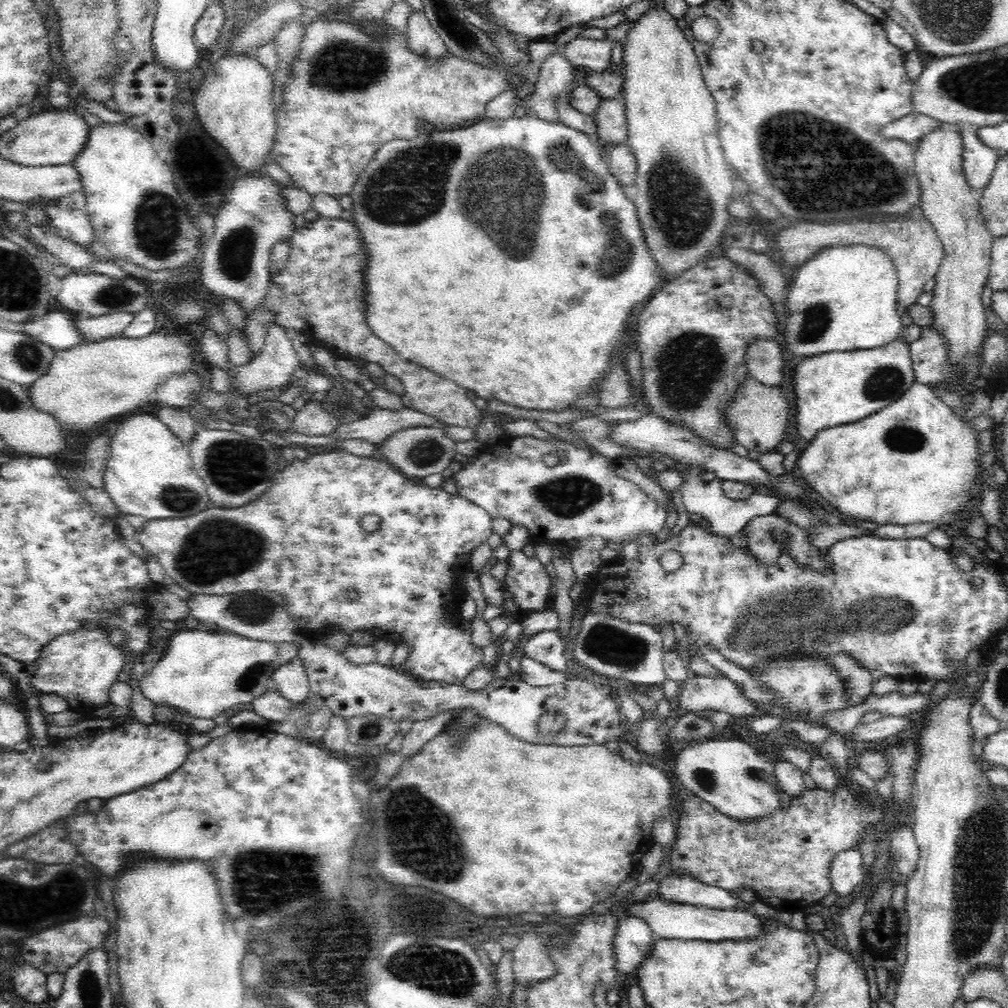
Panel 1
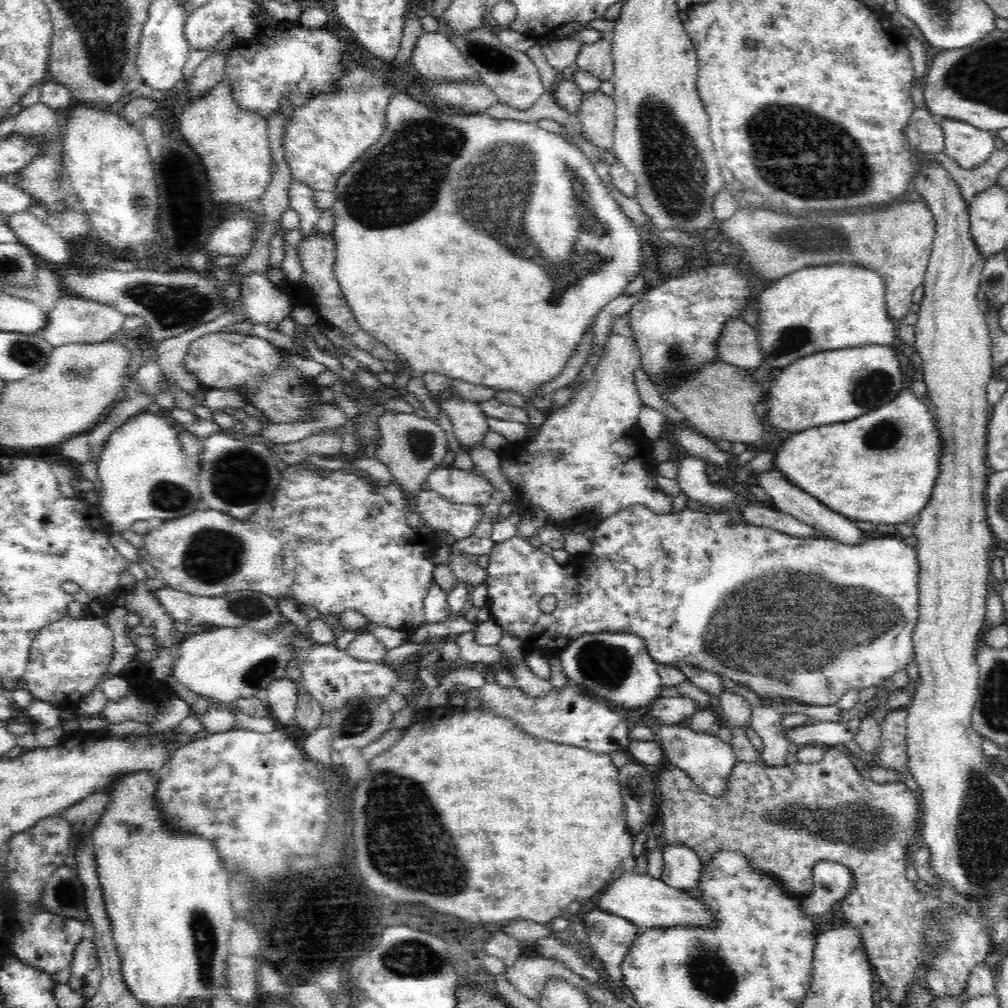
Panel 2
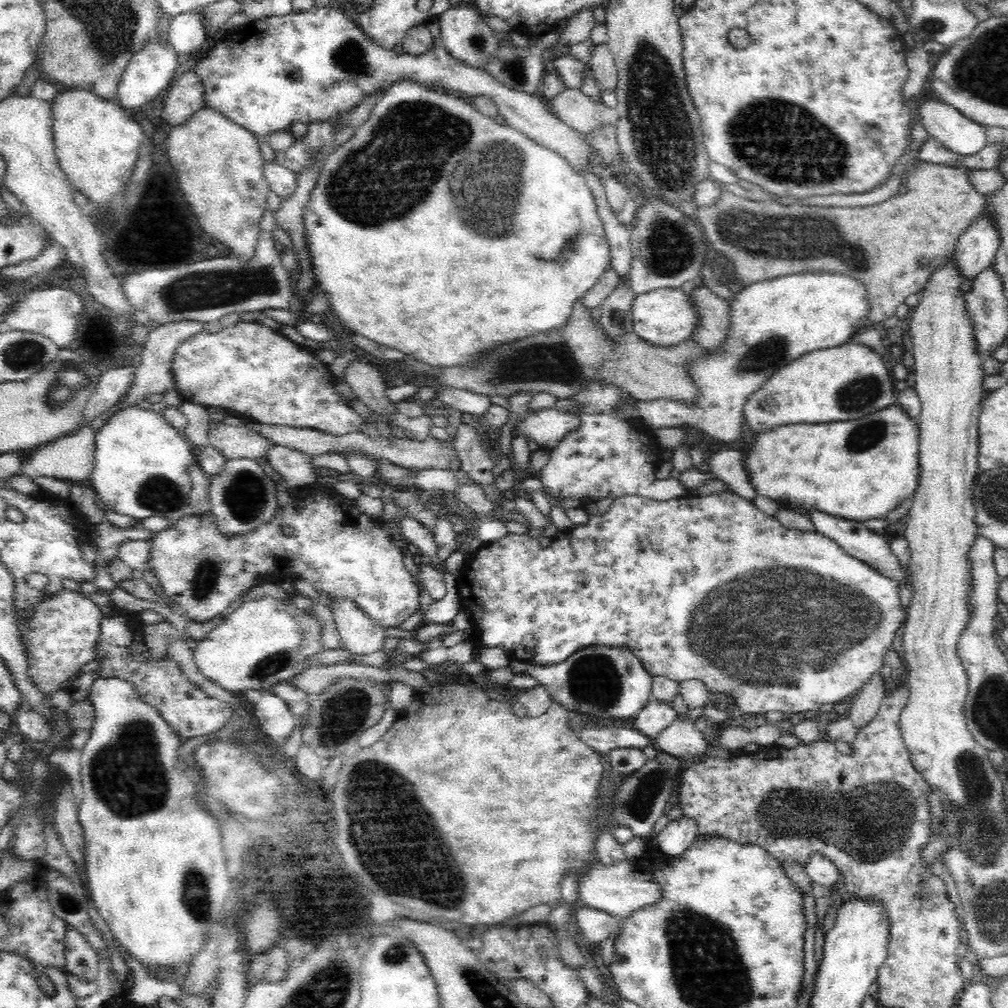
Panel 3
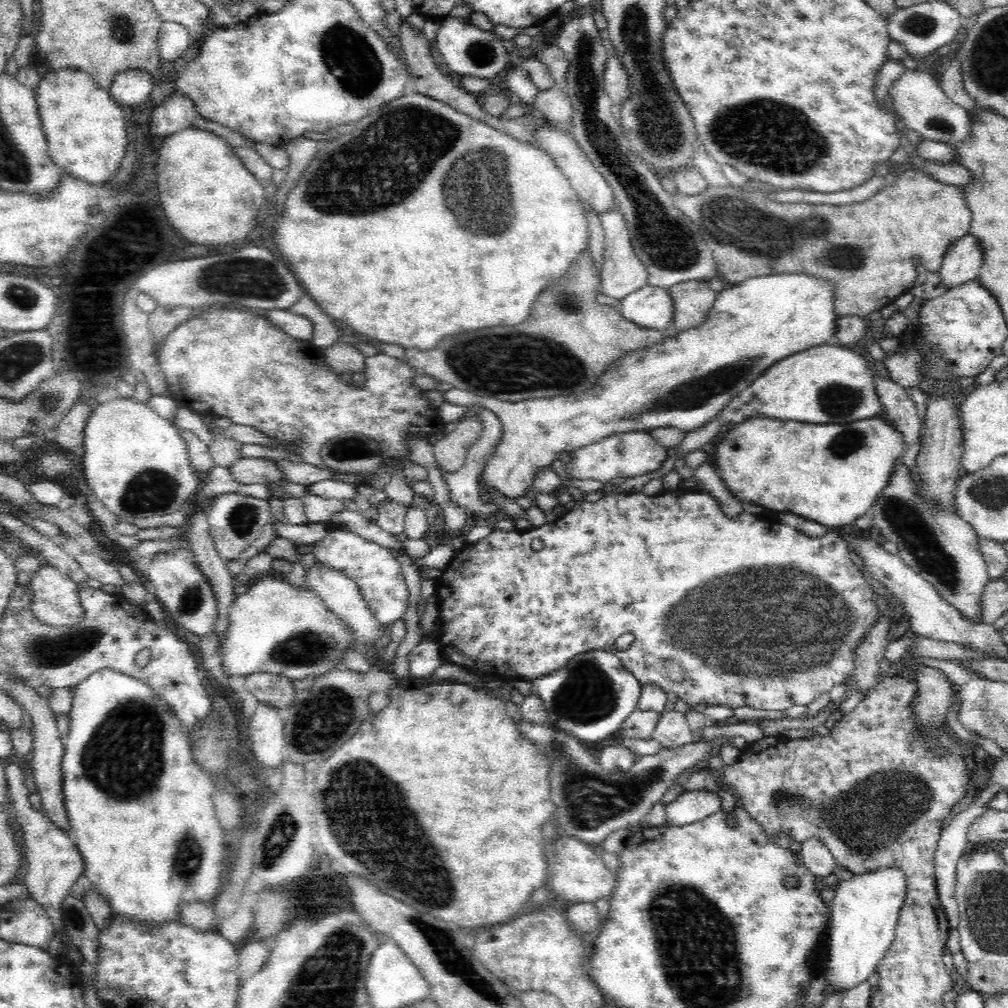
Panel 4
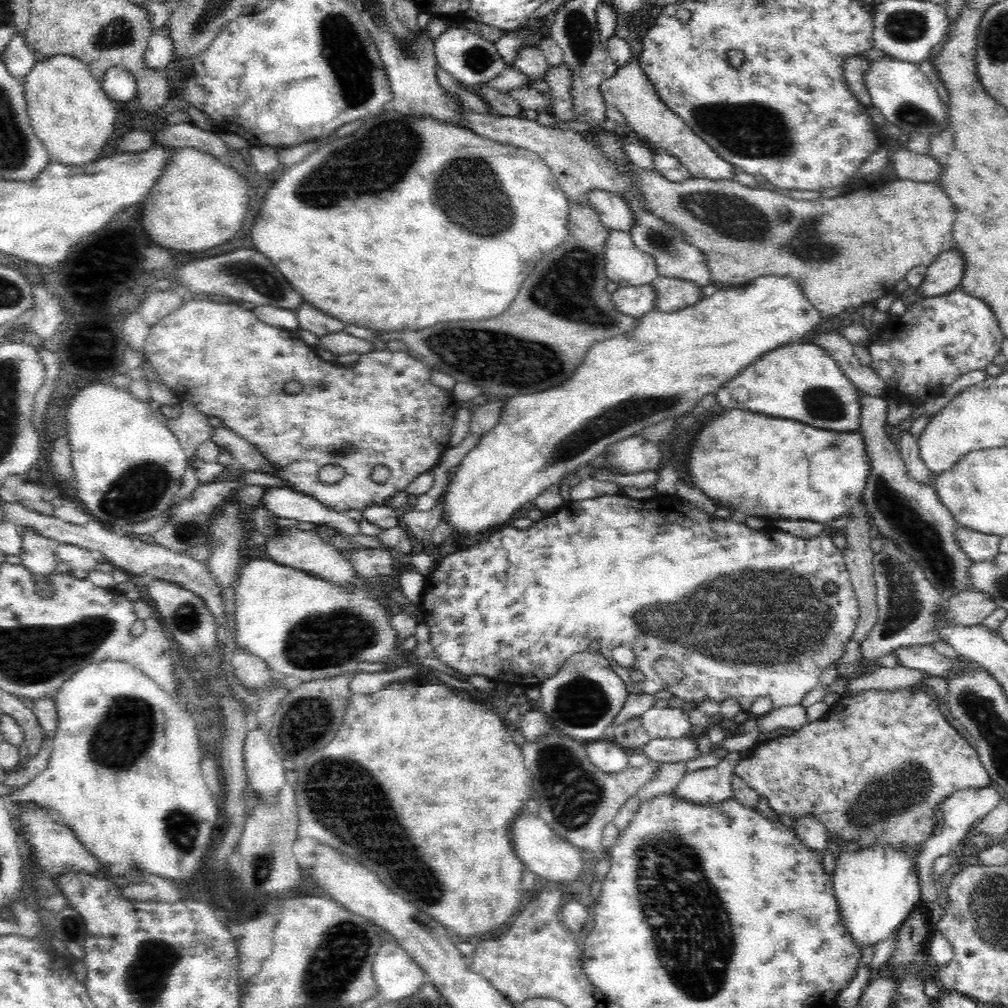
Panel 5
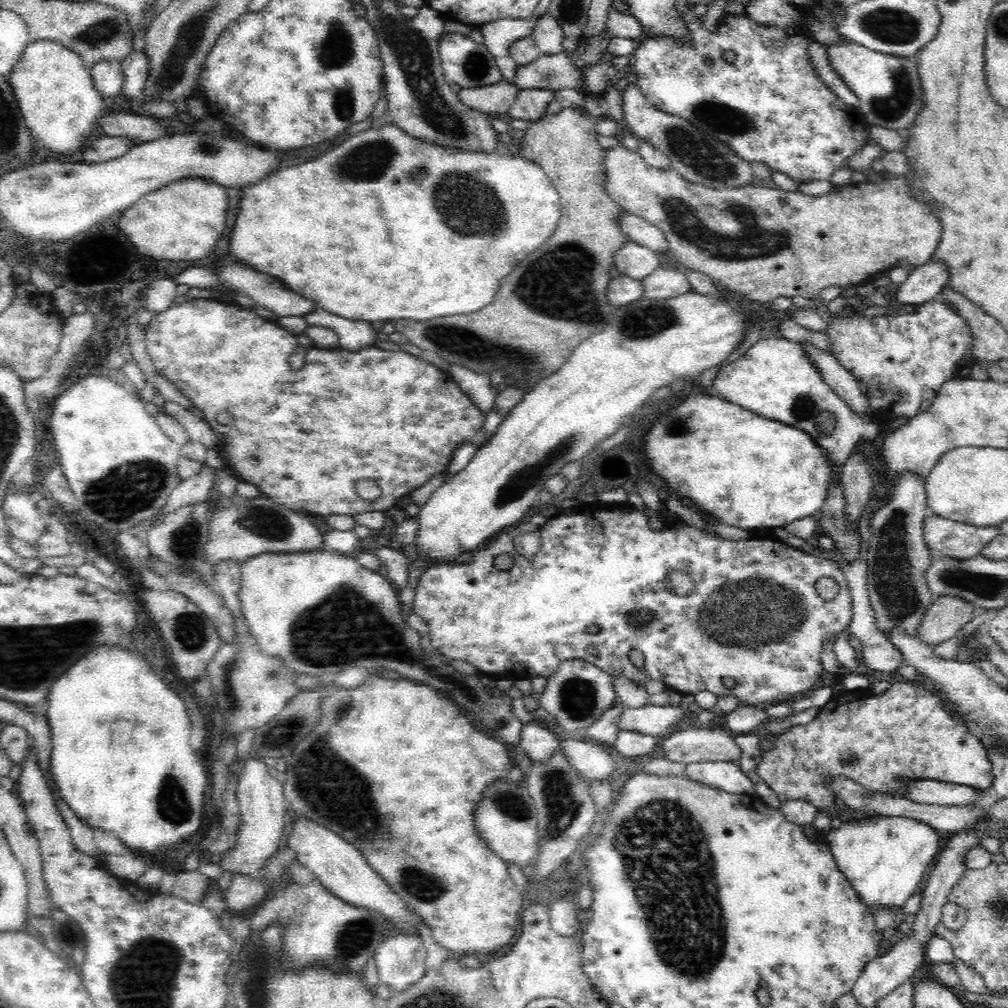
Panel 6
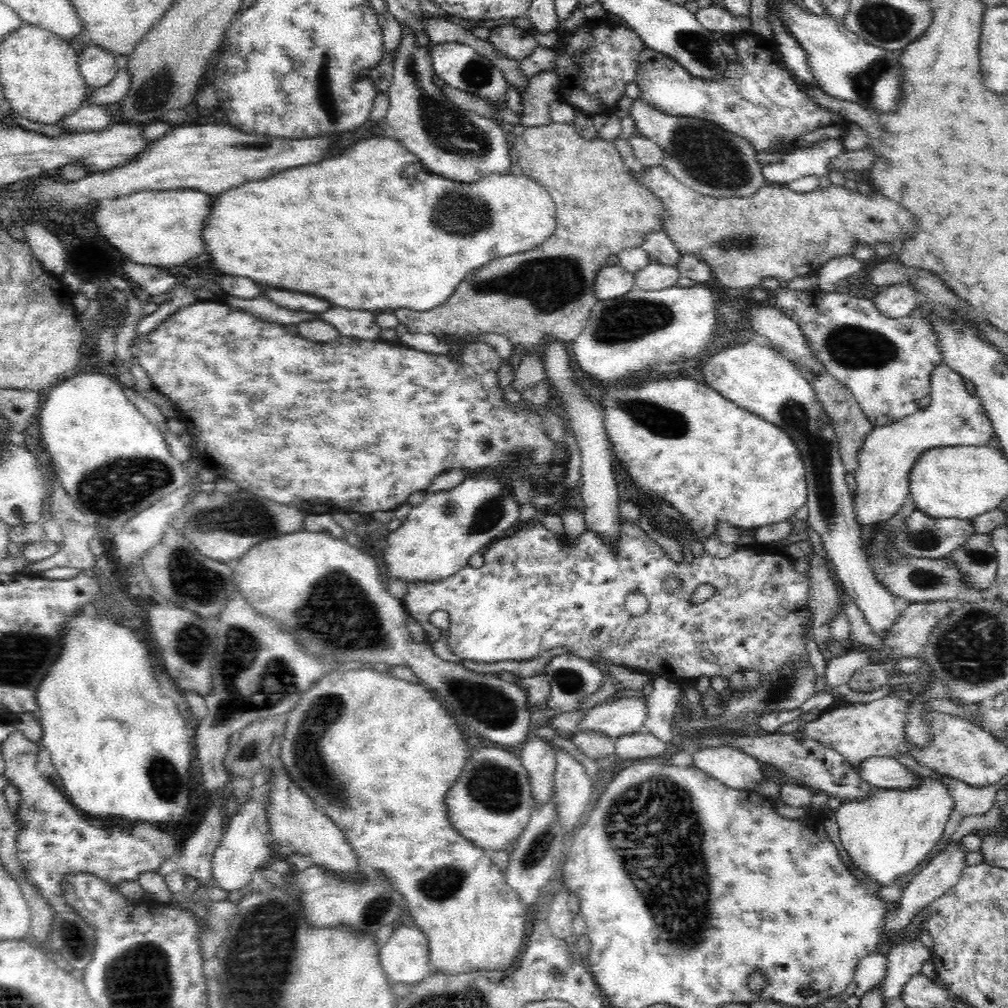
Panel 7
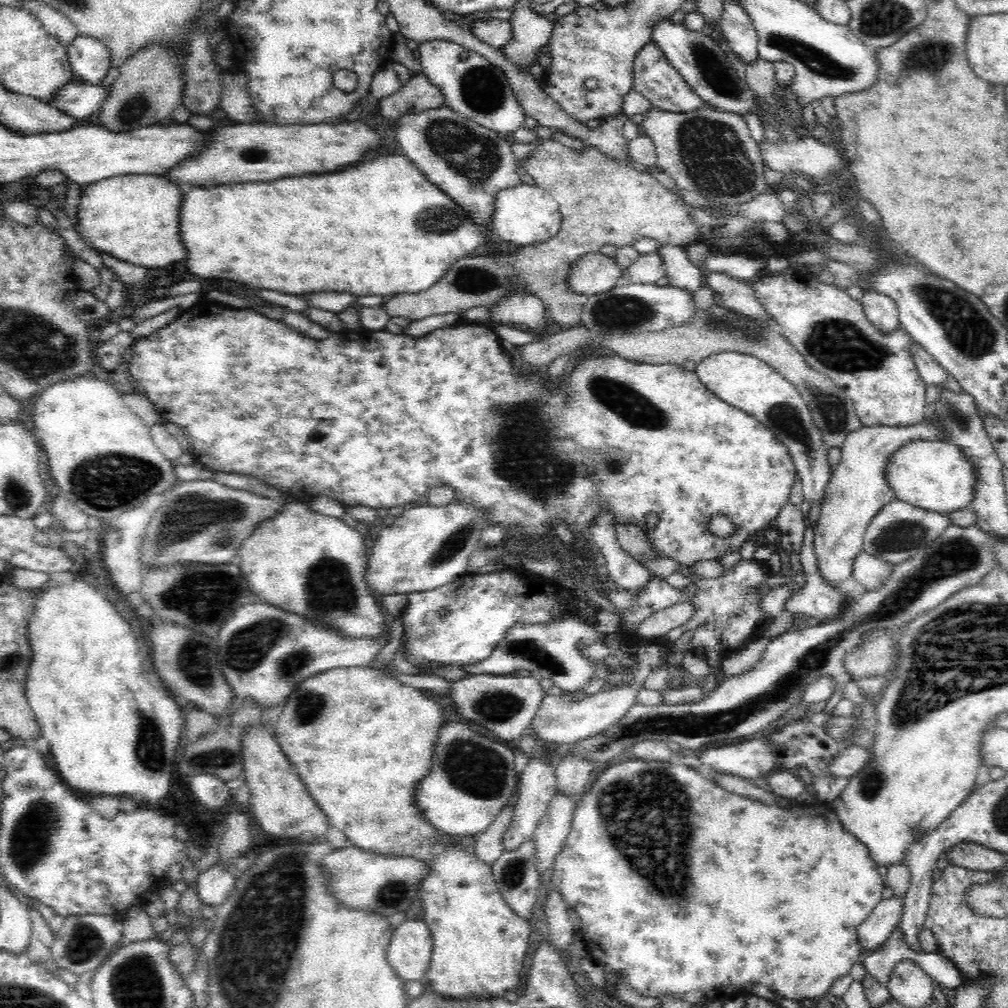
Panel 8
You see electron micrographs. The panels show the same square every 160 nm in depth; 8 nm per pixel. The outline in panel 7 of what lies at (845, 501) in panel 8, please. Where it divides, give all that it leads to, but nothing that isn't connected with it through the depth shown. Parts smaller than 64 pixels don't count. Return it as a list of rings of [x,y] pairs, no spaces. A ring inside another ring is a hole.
[[[946,364],[936,366],[930,376],[931,402],[929,406],[911,414],[908,418],[897,420],[886,426],[873,427],[872,432],[868,432],[864,446],[858,454],[860,466],[855,476],[858,488],[853,498],[857,522],[863,531],[875,528],[876,525],[890,519],[902,508],[910,495],[910,472],[926,450],[942,446],[988,446],[992,442],[992,438],[996,436],[992,421],[988,419],[980,397],[977,394],[970,394],[964,383],[962,376]]]

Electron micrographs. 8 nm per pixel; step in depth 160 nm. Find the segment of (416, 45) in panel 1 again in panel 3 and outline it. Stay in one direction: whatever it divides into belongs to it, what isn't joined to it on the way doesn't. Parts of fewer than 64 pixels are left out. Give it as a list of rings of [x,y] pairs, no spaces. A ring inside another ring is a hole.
[[[315,5],[312,7],[312,9],[309,9],[308,12],[291,13],[287,16],[266,18],[263,20],[258,20],[254,23],[250,22],[247,28],[244,26],[235,33],[231,33],[219,38],[215,42],[214,48],[206,53],[203,58],[197,62],[194,70],[198,72],[201,83],[204,84],[204,105],[220,111],[220,113],[224,114],[224,116],[228,117],[228,119],[236,121],[237,125],[244,126],[244,128],[254,133],[254,135],[257,137],[265,137],[267,134],[276,132],[277,130],[290,130],[292,122],[304,122],[304,124],[308,124],[312,121],[326,119],[336,121],[338,115],[346,114],[352,111],[353,108],[358,103],[361,103],[362,100],[364,100],[368,95],[371,95],[372,93],[383,93],[389,86],[396,84],[396,82],[402,82],[402,80],[412,80],[423,87],[433,87],[441,90],[451,88],[458,90],[458,92],[464,92],[464,94],[467,94],[468,96],[488,97],[497,105],[499,114],[505,118],[507,124],[512,128],[515,128],[516,130],[524,133],[524,135],[529,136],[529,138],[534,140],[537,144],[540,144],[553,152],[560,153],[560,155],[566,158],[566,161],[568,161],[568,163],[574,167],[574,171],[576,171],[576,173],[580,173],[580,175],[583,176],[582,171],[585,169],[589,169],[591,172],[593,172],[590,166],[590,144],[582,134],[564,124],[556,115],[550,113],[550,110],[548,110],[545,105],[545,99],[540,94],[531,95],[522,91],[512,90],[511,88],[498,83],[498,81],[496,81],[496,79],[494,79],[494,77],[492,77],[490,74],[486,73],[485,70],[475,68],[474,66],[471,66],[471,64],[464,63],[464,61],[460,62],[460,60],[448,53],[448,50],[446,50],[443,44],[439,43],[439,41],[435,42],[434,48],[432,48],[430,52],[420,53],[419,55],[402,53],[396,56],[394,53],[390,53],[388,49],[384,49],[384,47],[380,47],[380,45],[376,44],[374,39],[370,39],[370,37],[368,37],[368,35],[366,35],[366,33],[360,29],[360,26],[358,26],[354,20],[352,21],[350,18],[348,18],[347,13],[342,8],[330,8],[329,6],[318,8]]]

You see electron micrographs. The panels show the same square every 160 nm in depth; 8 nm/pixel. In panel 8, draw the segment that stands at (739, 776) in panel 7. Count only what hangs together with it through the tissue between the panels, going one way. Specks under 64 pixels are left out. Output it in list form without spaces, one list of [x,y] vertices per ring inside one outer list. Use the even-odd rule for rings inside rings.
[[[765,738],[750,739],[724,748],[712,748],[700,760],[716,773],[733,774],[742,778],[768,777],[778,760]]]

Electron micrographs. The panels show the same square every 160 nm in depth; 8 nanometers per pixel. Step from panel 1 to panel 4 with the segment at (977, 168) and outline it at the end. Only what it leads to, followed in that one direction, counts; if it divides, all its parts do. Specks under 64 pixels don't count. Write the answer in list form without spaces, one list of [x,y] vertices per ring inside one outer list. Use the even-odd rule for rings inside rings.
[[[906,70],[888,92],[892,97],[894,113],[904,122],[905,130],[920,132],[922,140],[944,142],[952,146],[960,145],[969,140],[972,132],[968,111],[955,104],[938,83],[931,74],[919,70]]]

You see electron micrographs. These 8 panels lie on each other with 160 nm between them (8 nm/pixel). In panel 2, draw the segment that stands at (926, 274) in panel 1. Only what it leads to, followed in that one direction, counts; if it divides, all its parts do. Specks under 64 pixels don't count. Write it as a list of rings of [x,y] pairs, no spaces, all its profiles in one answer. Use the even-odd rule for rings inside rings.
[[[920,198],[918,201],[914,201],[913,203],[903,199],[899,201],[894,201],[890,203],[890,206],[884,205],[884,208],[877,211],[871,211],[866,214],[850,214],[850,216],[830,216],[830,212],[810,212],[810,216],[804,216],[804,218],[794,218],[794,216],[786,216],[786,214],[780,214],[780,212],[784,212],[782,210],[776,210],[775,208],[770,208],[769,206],[765,207],[754,207],[742,204],[736,212],[732,214],[728,220],[722,220],[721,232],[723,234],[719,235],[720,239],[726,239],[728,243],[732,245],[732,248],[738,247],[741,251],[745,259],[748,261],[750,266],[752,266],[752,272],[760,280],[768,281],[768,282],[776,282],[778,278],[782,278],[791,272],[800,270],[800,268],[806,268],[816,265],[826,265],[826,264],[854,264],[854,265],[864,265],[864,267],[870,267],[872,269],[876,269],[882,277],[884,277],[884,281],[886,284],[886,310],[888,311],[888,317],[890,319],[897,318],[902,319],[906,314],[908,314],[910,310],[910,306],[912,306],[912,294],[916,288],[920,285],[923,285],[925,282],[925,274],[926,270],[928,270],[928,263],[931,257],[931,252],[933,249],[933,242],[935,239],[935,228],[936,223],[933,219],[933,214],[930,212],[928,205],[925,203],[923,198]]]

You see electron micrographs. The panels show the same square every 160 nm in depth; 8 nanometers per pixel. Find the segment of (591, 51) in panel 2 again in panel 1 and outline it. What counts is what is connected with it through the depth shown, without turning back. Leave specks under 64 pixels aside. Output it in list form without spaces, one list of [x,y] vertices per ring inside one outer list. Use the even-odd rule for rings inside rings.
[[[577,37],[564,45],[562,54],[574,68],[581,66],[594,73],[600,73],[611,66],[612,42],[608,39]]]

